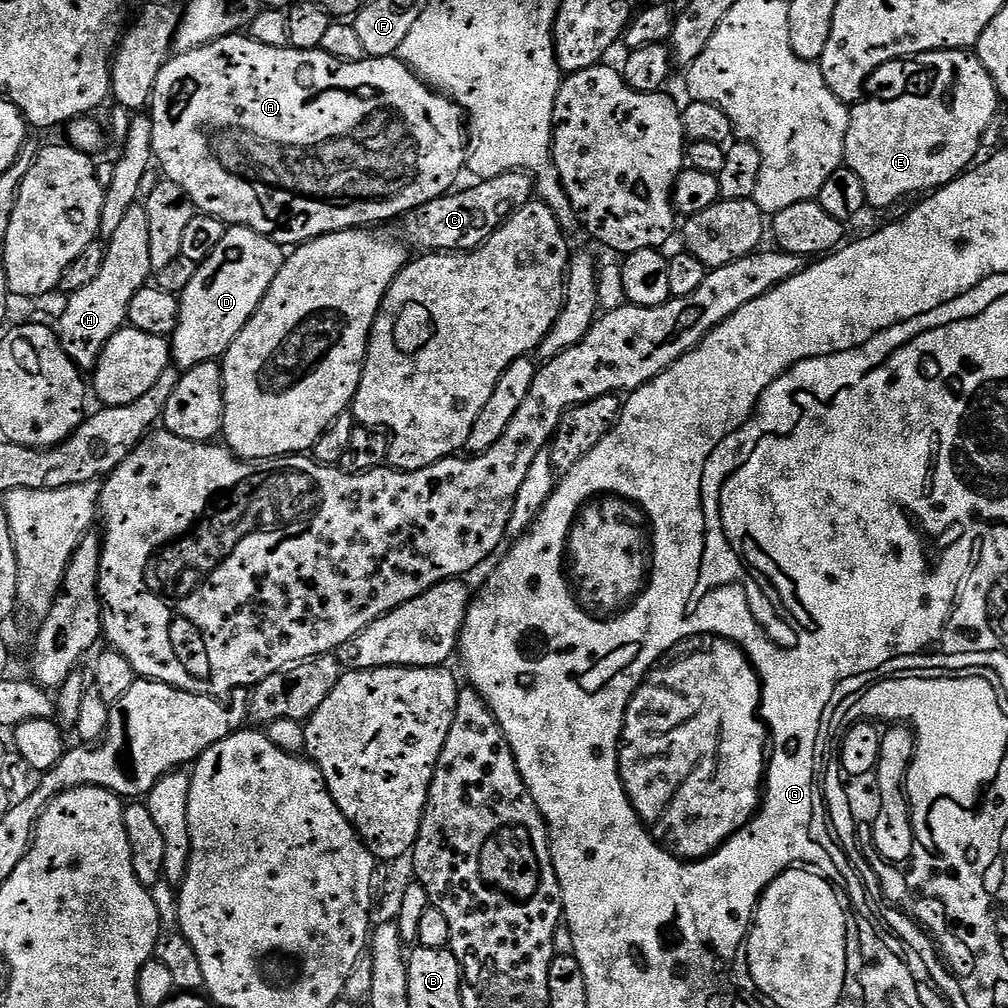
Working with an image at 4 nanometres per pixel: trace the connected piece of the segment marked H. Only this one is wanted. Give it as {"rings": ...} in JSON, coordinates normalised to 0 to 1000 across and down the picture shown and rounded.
{"rings":[[[136,200],[125,208],[117,228],[106,239],[101,260],[101,272],[89,280],[89,284],[81,284],[81,288],[70,291],[66,295],[67,303],[60,313],[58,332],[63,350],[75,360],[80,367],[94,366],[97,355],[118,325],[124,324],[129,296],[137,292],[148,281],[152,273],[149,264],[149,219],[145,216],[142,201]]]}

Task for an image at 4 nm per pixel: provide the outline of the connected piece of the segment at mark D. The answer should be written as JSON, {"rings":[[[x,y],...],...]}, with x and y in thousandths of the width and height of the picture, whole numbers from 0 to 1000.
{"rings":[[[227,225],[212,252],[194,263],[192,277],[178,293],[179,314],[169,334],[170,360],[186,367],[209,357],[217,358],[256,308],[283,257],[283,247],[267,234],[256,232],[251,226]]]}

